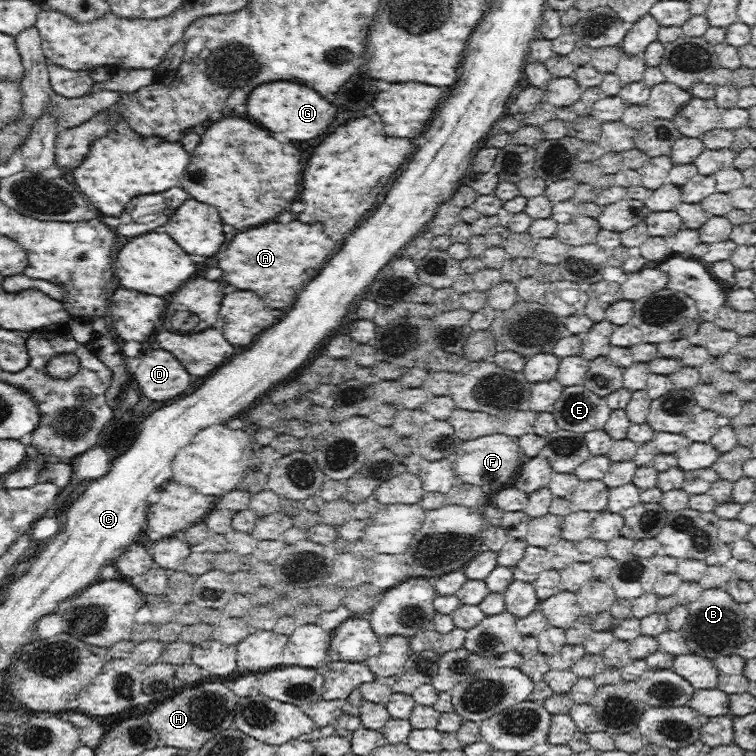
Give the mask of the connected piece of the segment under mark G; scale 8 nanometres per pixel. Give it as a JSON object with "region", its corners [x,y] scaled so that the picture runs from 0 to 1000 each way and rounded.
{"region":[[[354,108],[344,116],[336,116],[328,127],[325,143],[328,153],[341,159],[344,167],[352,167],[354,175],[376,177],[376,183],[384,185],[421,183],[444,153],[444,143],[437,135],[431,135],[421,122],[386,108]]]}

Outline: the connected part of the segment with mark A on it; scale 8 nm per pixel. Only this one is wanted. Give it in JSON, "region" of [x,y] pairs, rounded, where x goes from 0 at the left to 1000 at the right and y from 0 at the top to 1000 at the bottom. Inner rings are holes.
{"region":[[[389,291],[376,299],[360,294],[310,312],[296,333],[299,339],[291,344],[294,368],[317,384],[341,386],[344,394],[354,397],[362,407],[381,407],[389,402],[392,389],[429,354],[439,328],[442,320],[429,310],[426,296],[399,296]]]}

